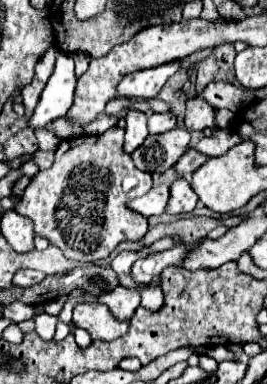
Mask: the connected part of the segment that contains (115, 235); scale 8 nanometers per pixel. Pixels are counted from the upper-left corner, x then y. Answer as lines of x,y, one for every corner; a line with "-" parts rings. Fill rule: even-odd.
112,126
98,136
60,140
54,164
48,170
40,170
32,178
32,182
24,190
22,202
16,206
18,214
24,214
34,222
34,232
46,236
50,244
56,244
66,258
78,262
96,262
108,258
108,254
122,240
140,240
148,230
148,220
142,218
142,214
134,214
134,210
130,210
126,202
146,194
152,188
152,176
150,172
142,172
134,166
132,158
122,150
122,144
124,128
120,126

